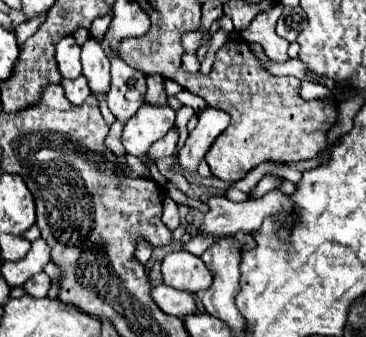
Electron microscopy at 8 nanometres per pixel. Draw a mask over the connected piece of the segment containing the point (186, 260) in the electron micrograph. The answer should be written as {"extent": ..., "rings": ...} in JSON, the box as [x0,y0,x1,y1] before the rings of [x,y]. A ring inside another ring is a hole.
{"extent":[162,250,212,294],"rings":[[[184,250],[164,256],[162,276],[164,284],[192,294],[206,290],[212,284],[212,272],[206,268],[206,264],[198,256]]]}

